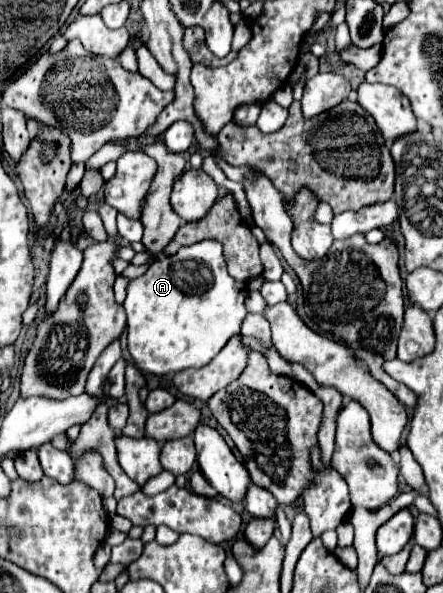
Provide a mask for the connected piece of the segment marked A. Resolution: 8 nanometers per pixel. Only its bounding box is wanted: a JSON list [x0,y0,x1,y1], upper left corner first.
[123,240,247,376]

